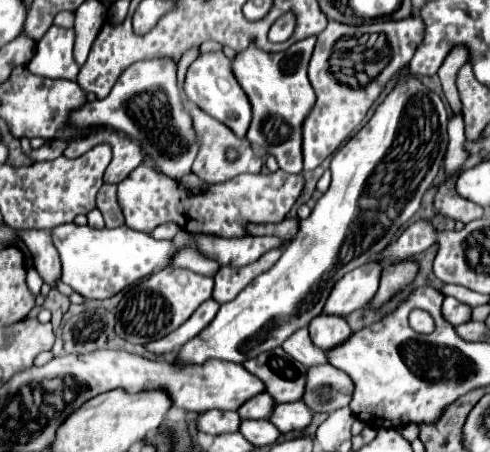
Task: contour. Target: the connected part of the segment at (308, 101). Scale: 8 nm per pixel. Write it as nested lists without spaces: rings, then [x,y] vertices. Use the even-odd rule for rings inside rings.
[[[308,36],[278,54],[266,54],[256,46],[248,46],[246,52],[240,52],[232,62],[234,76],[252,104],[252,124],[246,138],[258,150],[272,154],[278,160],[280,170],[288,174],[302,172],[302,128],[316,102],[314,88],[308,80],[308,62],[314,44],[316,36]]]

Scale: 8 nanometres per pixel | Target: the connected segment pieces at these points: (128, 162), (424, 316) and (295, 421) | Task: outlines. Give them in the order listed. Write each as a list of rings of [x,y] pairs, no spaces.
[[[98,132],[96,146],[98,144],[110,144],[112,152],[114,152],[114,156],[104,172],[104,182],[114,182],[114,184],[122,182],[144,160],[140,146],[134,144],[130,138],[120,136],[116,132]]]
[[[414,310],[410,314],[410,326],[420,332],[420,334],[430,334],[432,332],[432,316],[422,310]]]
[[[290,402],[290,404],[276,404],[272,424],[280,432],[302,432],[310,426],[312,422],[312,412],[306,408],[306,404],[300,402]]]

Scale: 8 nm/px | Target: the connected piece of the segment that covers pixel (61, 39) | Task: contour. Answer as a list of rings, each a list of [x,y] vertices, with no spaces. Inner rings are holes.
[[[52,25],[36,42],[35,54],[27,64],[28,70],[38,76],[75,81],[79,66],[74,61],[74,28],[63,29]]]

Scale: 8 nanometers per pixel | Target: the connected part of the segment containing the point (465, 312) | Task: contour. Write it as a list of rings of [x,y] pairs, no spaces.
[[[446,298],[444,300],[442,312],[444,312],[446,320],[450,320],[454,326],[470,322],[470,316],[472,316],[472,308],[462,304],[462,302],[458,302],[458,300],[454,300],[454,298]]]

